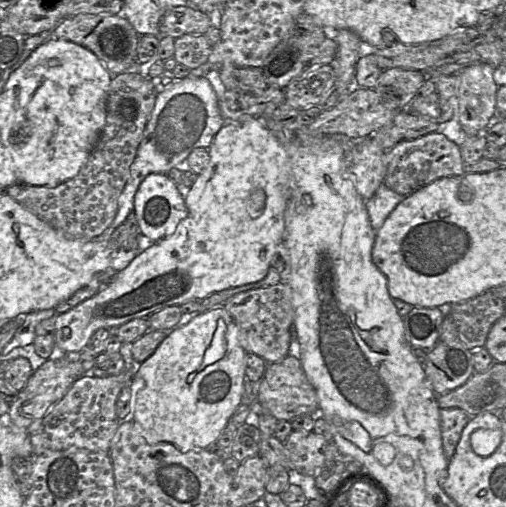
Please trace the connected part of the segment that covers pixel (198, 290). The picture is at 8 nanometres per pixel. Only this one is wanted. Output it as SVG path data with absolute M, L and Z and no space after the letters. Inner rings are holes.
M243 116L238 120L226 122L216 134L209 150L210 161L205 170L198 175L196 181L190 188L189 193L184 198L188 209L188 215L176 227L175 231L155 242L148 249L140 252L130 262L130 264L116 274L105 286L103 286L94 296L78 304L69 311L55 315L55 345L65 353L81 353L90 337L101 328L117 329L119 326L138 318L148 318L153 313L170 306L180 306L188 301L201 302L211 294L234 288L249 283L254 283L263 279L272 265L276 253L282 244L285 235L285 189L287 188L287 180L289 178L289 160L283 144L276 136L265 126L261 118L252 116ZM262 189L266 194L265 206L262 210L254 210L249 207L249 198L253 190Z

